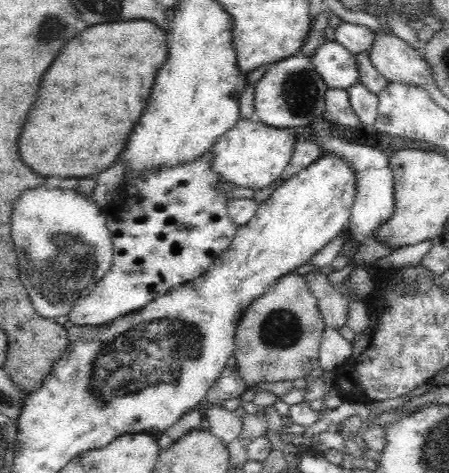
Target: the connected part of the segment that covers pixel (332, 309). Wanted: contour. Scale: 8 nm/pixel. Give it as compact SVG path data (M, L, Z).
M301 270L305 276L310 292L318 301L317 307L320 311L323 324L326 328L338 330L347 325L348 303L350 302L343 295L339 294L328 282L327 271Z

